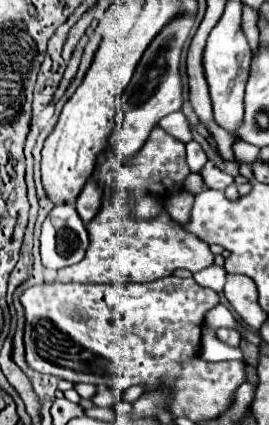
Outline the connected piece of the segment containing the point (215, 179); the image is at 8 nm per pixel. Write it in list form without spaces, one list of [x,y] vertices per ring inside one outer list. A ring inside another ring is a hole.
[[[207,161],[207,165],[201,169],[201,175],[203,175],[207,187],[211,187],[211,189],[225,191],[229,185],[235,185],[235,179],[231,175],[227,175],[225,171],[221,171],[215,163],[211,165],[211,161]]]

